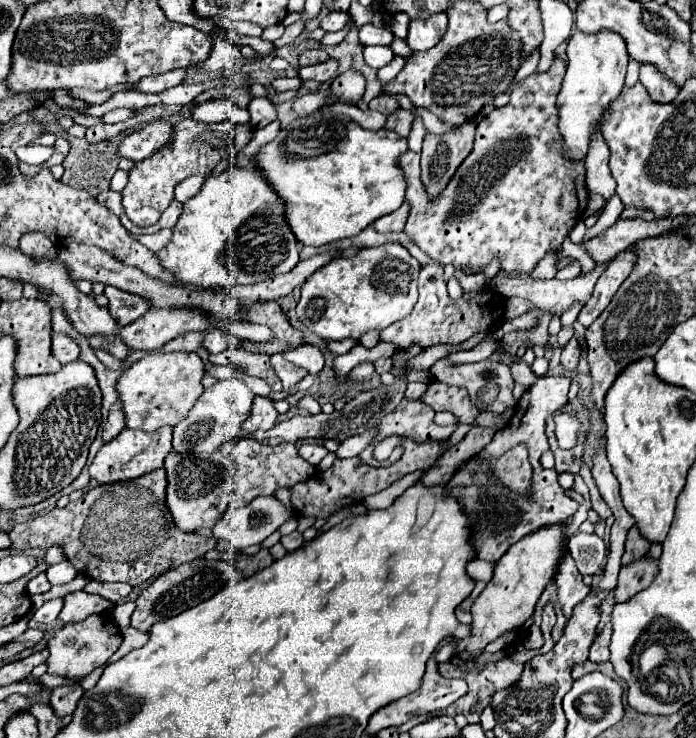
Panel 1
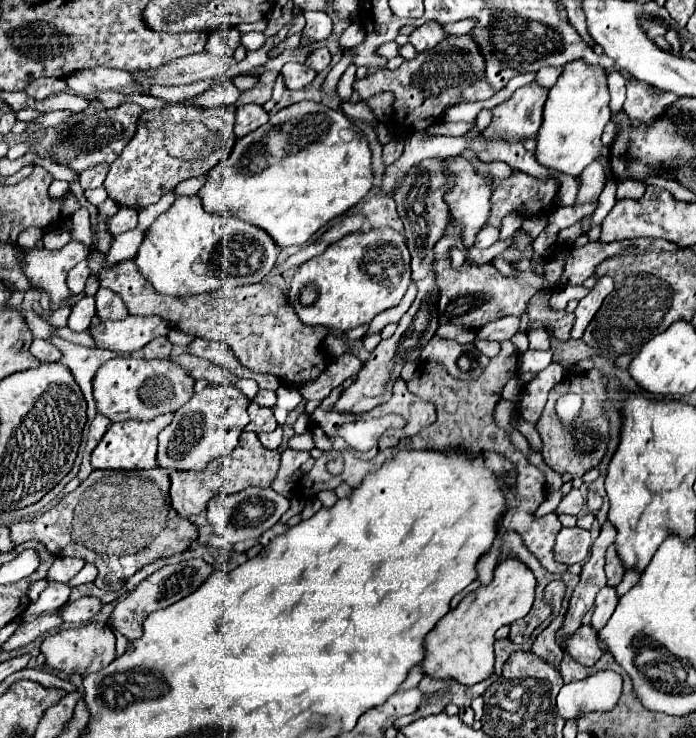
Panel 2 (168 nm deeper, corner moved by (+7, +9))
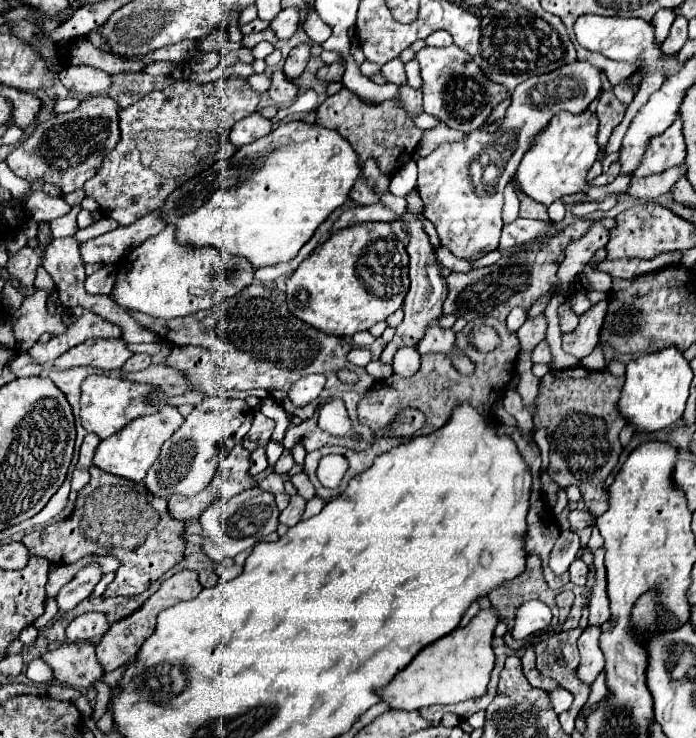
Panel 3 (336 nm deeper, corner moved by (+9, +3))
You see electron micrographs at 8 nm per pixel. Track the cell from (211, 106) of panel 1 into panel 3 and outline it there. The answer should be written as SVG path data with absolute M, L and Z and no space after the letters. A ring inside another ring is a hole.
M68 97L68 99L56 101L56 103L54 103L54 107L52 107L52 111L54 111L54 113L66 113L66 111L72 111L72 109L76 109L78 105L80 105L80 101L78 101L78 99L72 99L72 97Z

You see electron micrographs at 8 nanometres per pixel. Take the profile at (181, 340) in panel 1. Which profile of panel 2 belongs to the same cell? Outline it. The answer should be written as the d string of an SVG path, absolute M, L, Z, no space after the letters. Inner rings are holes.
M158 337L154 341L150 341L144 349L144 357L146 359L154 359L154 357L168 357L172 351L172 343L168 337Z

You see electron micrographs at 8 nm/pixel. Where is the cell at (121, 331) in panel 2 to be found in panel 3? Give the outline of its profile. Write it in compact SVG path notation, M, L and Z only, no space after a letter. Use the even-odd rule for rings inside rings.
M124 339L120 341L88 341L72 347L68 353L54 361L56 371L72 369L72 367L96 367L104 371L112 371L124 365L130 357Z

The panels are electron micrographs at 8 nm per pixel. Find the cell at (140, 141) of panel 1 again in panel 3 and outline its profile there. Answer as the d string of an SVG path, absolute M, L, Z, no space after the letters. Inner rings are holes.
M88 97L74 111L54 115L48 121L36 123L30 137L16 147L6 163L10 169L26 181L42 181L60 187L60 195L82 189L82 185L94 177L106 157L120 139L118 129L118 103L110 97Z

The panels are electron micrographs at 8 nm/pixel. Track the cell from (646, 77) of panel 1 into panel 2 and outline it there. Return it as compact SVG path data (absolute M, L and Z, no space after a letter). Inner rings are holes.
M630 79L626 83L626 91L628 95L624 111L628 111L634 123L650 123L652 119L662 115L662 111L672 103L672 99L676 99L674 93L658 91L656 87L642 83L638 79Z

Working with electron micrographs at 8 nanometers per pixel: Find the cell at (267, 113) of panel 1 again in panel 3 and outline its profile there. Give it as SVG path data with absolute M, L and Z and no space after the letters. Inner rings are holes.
M252 113L250 117L246 117L244 121L238 121L232 127L230 141L236 147L244 147L244 145L250 145L252 141L256 141L260 137L266 137L270 131L272 131L272 123L266 117L262 117L260 113Z

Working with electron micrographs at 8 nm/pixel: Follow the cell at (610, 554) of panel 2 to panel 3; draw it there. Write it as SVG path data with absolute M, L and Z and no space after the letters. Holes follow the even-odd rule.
M604 547L594 551L594 569L596 569L596 583L592 587L592 599L588 603L588 627L602 627L610 619L610 607L606 597L606 569L604 569Z

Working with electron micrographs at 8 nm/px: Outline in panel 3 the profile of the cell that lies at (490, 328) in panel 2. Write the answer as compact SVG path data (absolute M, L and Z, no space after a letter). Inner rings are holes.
M516 307L516 309L508 315L508 329L518 331L518 329L522 327L522 323L526 321L526 315L528 315L528 309L520 309L520 307Z

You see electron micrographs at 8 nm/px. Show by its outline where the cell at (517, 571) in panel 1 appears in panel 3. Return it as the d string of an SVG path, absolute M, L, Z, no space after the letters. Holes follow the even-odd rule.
M480 609L480 613L466 627L458 627L440 641L424 647L406 669L402 669L388 685L380 687L376 691L380 701L390 709L418 711L424 705L446 705L482 697L494 669L494 653L490 641L494 637L494 627L498 621L500 619L496 615L496 609Z

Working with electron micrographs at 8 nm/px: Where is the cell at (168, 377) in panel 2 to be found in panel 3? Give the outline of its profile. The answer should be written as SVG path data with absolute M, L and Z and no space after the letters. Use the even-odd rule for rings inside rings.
M92 375L82 381L82 395L80 395L80 423L88 433L96 433L100 439L112 437L118 433L124 425L134 421L142 415L152 415L160 407L166 405L166 395L152 387L152 385L140 385L130 383L124 379L112 379L108 375Z

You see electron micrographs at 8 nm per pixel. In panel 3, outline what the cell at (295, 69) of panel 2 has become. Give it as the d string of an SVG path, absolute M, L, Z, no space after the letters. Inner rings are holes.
M278 69L272 73L272 85L268 89L268 95L278 105L290 105L298 95L298 85L286 81L282 69Z

